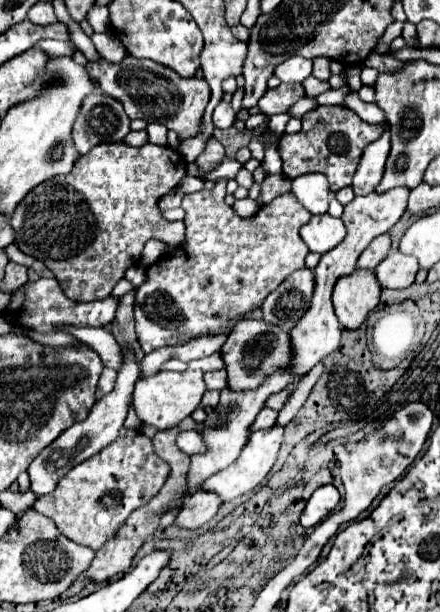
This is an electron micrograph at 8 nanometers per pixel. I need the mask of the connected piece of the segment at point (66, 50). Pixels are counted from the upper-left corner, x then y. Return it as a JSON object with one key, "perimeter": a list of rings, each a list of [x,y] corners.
{"perimeter":[[[41,40],[37,46],[41,46],[51,56],[73,56],[77,52],[77,46],[73,42],[59,42],[59,40]]]}

